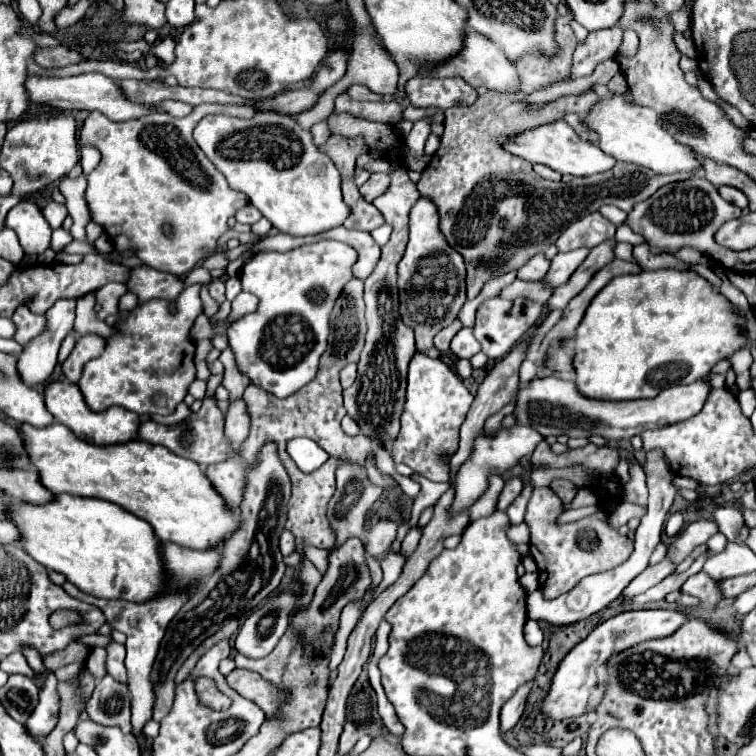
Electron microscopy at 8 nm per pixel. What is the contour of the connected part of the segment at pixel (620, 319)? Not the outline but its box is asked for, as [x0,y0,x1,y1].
[574,268,746,400]

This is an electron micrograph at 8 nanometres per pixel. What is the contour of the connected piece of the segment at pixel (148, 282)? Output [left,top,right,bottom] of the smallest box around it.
[126,264,184,304]

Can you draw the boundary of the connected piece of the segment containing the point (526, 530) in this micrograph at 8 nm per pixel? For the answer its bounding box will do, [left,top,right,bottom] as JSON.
[508,522,530,544]

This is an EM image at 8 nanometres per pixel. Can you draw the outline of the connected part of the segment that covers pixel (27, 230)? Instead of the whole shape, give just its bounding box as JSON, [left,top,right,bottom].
[6,202,52,258]

